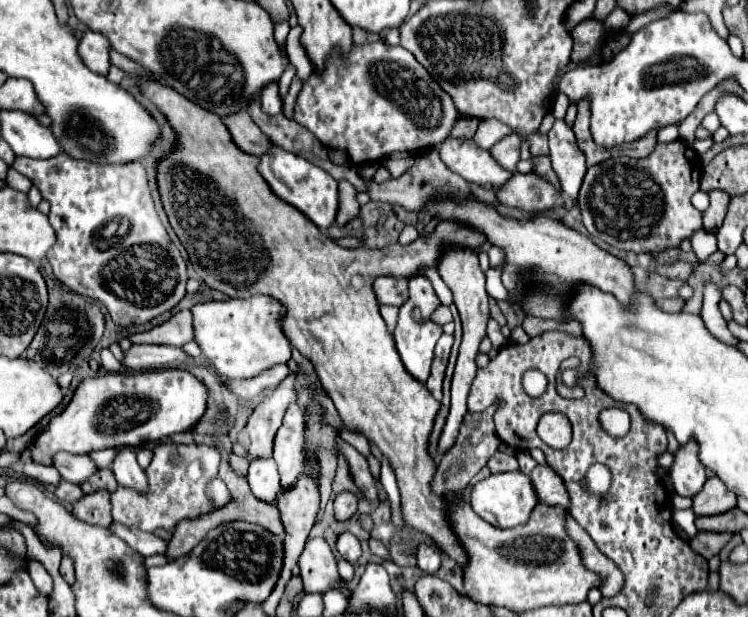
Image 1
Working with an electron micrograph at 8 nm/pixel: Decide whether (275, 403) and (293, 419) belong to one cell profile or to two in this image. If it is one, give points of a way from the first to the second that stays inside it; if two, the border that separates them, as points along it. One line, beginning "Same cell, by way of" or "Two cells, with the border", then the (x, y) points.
Two cells, with the border (273, 457), (273, 441), (277, 435), (278, 428), (282, 425), (284, 414), (290, 404), (297, 403)

